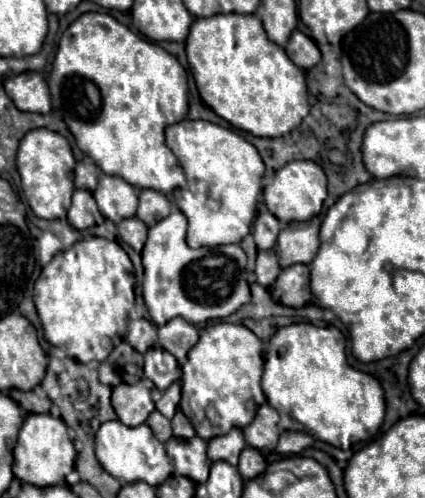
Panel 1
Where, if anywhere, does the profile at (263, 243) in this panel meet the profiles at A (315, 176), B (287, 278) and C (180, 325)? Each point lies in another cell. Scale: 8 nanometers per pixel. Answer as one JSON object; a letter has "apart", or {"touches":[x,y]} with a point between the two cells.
{"A":{"touches":[274,215]},"B":"apart","C":"apart"}

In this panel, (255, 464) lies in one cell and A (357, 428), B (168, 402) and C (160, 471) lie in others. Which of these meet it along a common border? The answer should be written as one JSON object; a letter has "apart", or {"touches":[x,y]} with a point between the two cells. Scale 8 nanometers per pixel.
{"A":"apart","B":"apart","C":"apart"}

